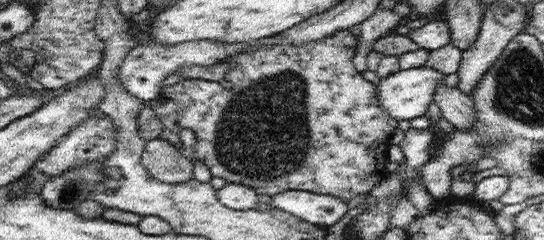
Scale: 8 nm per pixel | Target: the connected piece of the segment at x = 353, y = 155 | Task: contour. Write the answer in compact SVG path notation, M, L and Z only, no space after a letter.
M347 28L335 32L332 36L311 40L310 42L300 42L300 44L272 44L272 46L260 46L256 50L250 50L240 56L232 56L230 62L232 66L226 72L221 82L210 80L185 79L178 84L166 86L153 103L153 109L161 122L161 138L168 140L176 148L182 150L183 145L180 141L180 131L190 128L195 134L196 143L194 144L194 162L202 162L211 171L212 176L224 178L228 183L243 184L256 190L256 194L275 195L287 189L307 189L316 194L330 194L336 198L341 198L348 202L358 194L370 193L379 182L385 180L390 175L392 168L387 158L389 145L397 139L397 129L399 122L395 118L388 116L388 113L380 106L379 94L376 85L368 82L363 73L356 70L353 63L354 53L357 49L357 38Z

